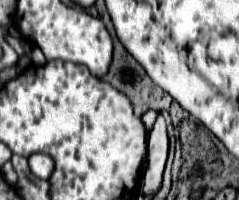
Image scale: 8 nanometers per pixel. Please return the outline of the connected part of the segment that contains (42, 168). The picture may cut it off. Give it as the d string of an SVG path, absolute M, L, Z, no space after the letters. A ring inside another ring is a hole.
M33 155L27 161L29 161L31 173L39 179L49 179L49 175L53 173L53 161L47 155Z

